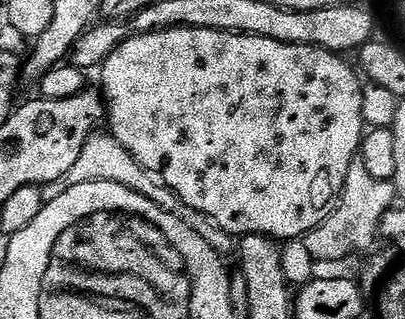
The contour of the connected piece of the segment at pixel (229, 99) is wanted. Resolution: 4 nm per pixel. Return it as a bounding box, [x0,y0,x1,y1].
[99,27,367,241]

